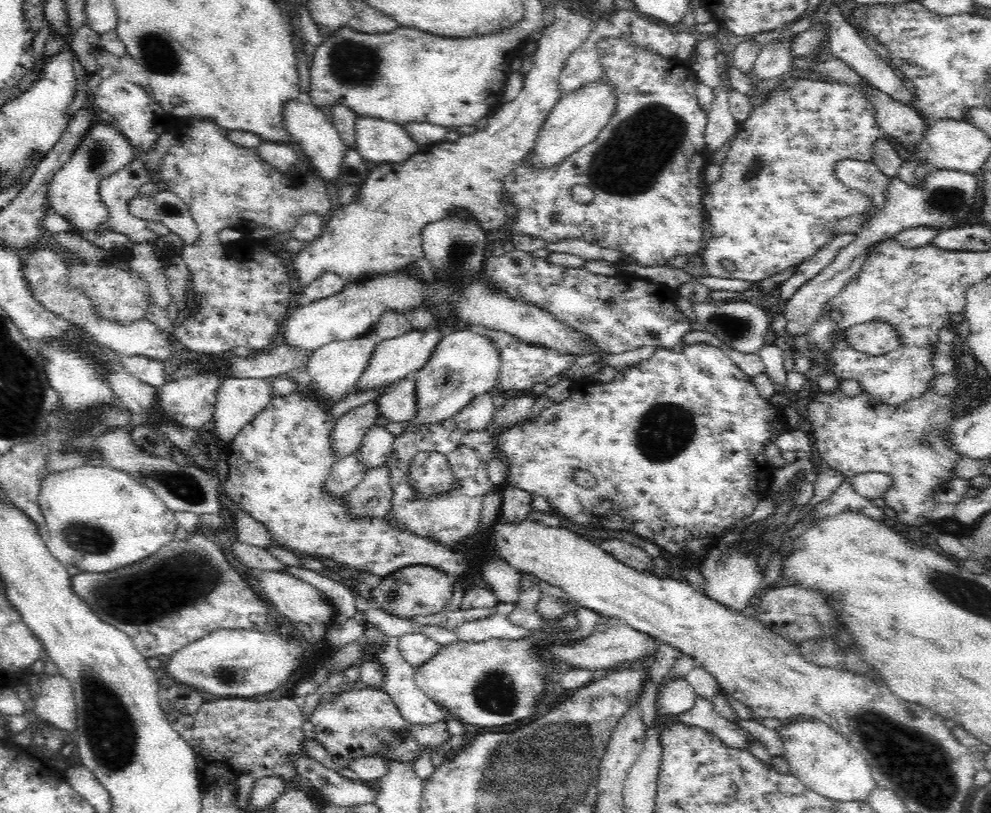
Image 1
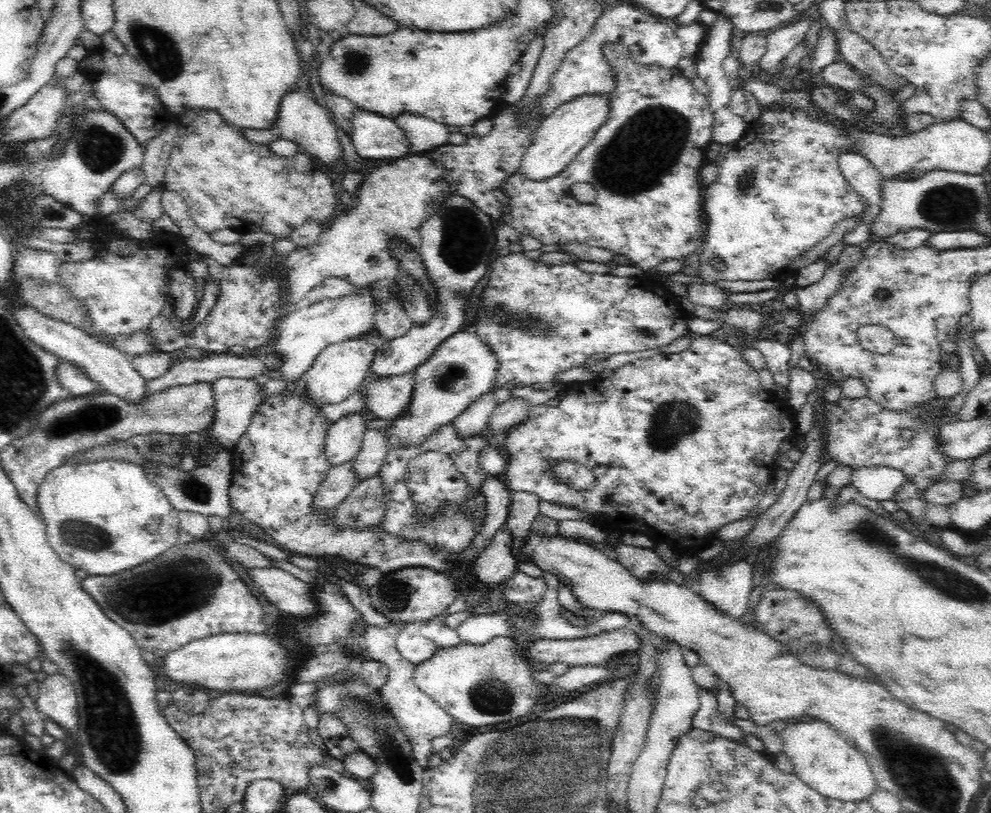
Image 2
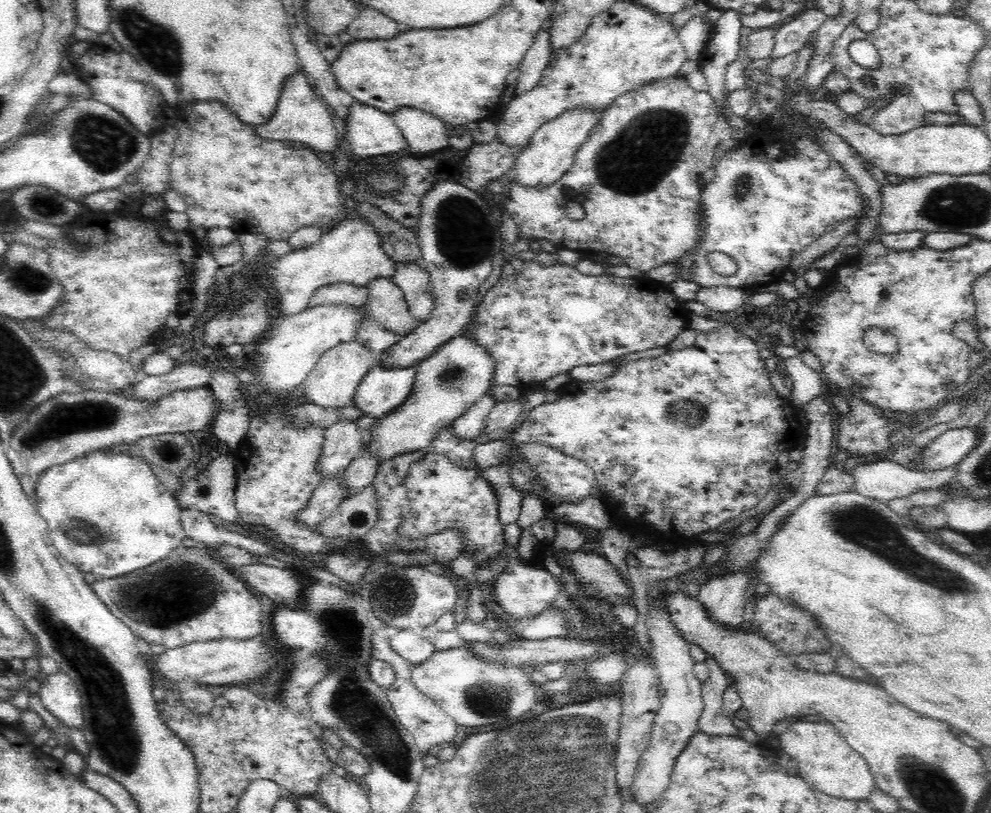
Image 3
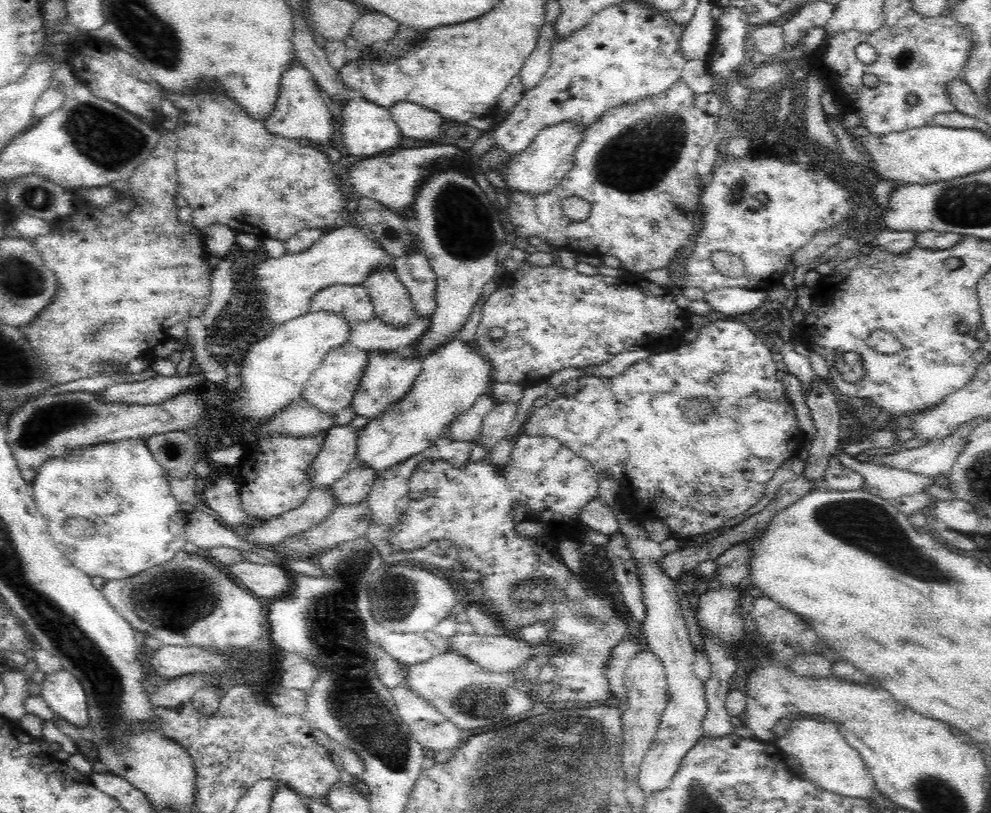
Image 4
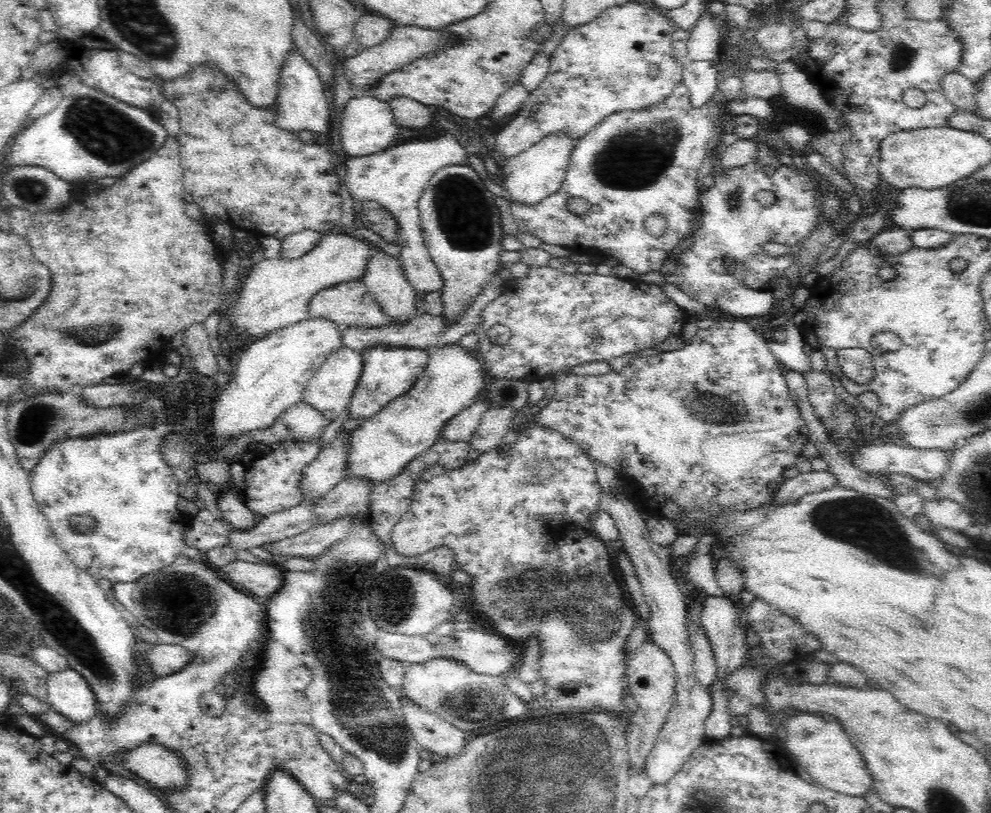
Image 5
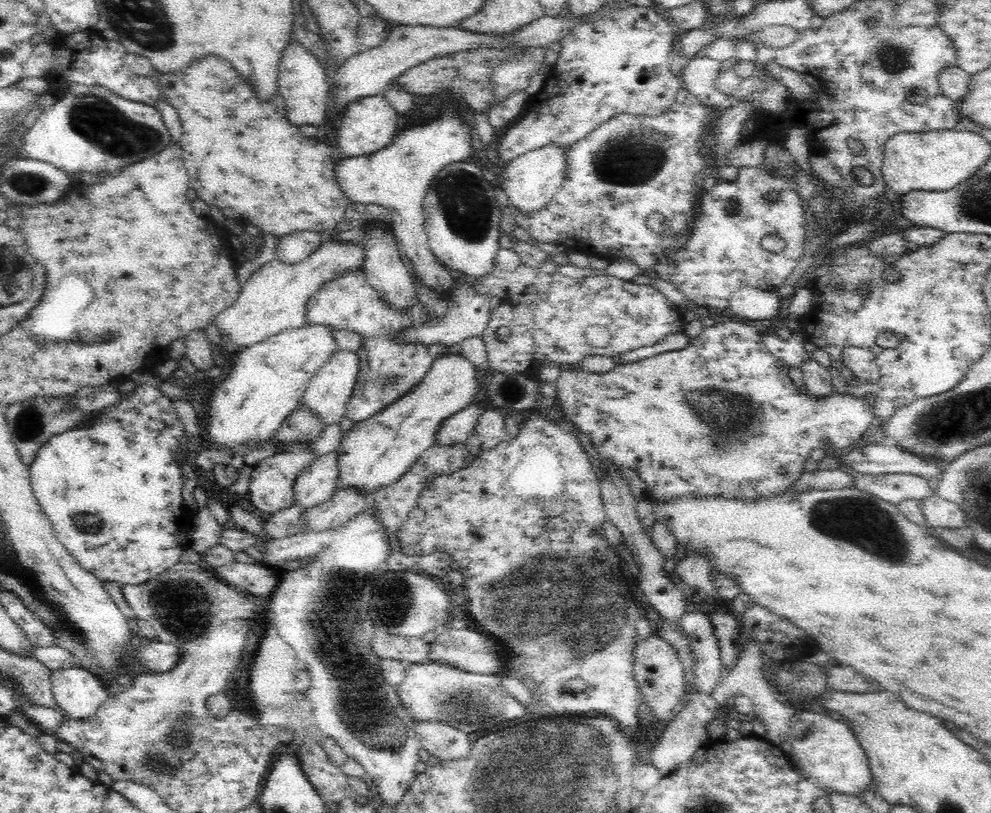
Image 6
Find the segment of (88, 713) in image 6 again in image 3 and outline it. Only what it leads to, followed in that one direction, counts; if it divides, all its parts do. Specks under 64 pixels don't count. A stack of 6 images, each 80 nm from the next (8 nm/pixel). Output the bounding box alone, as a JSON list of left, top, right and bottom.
[39,671,84,729]

